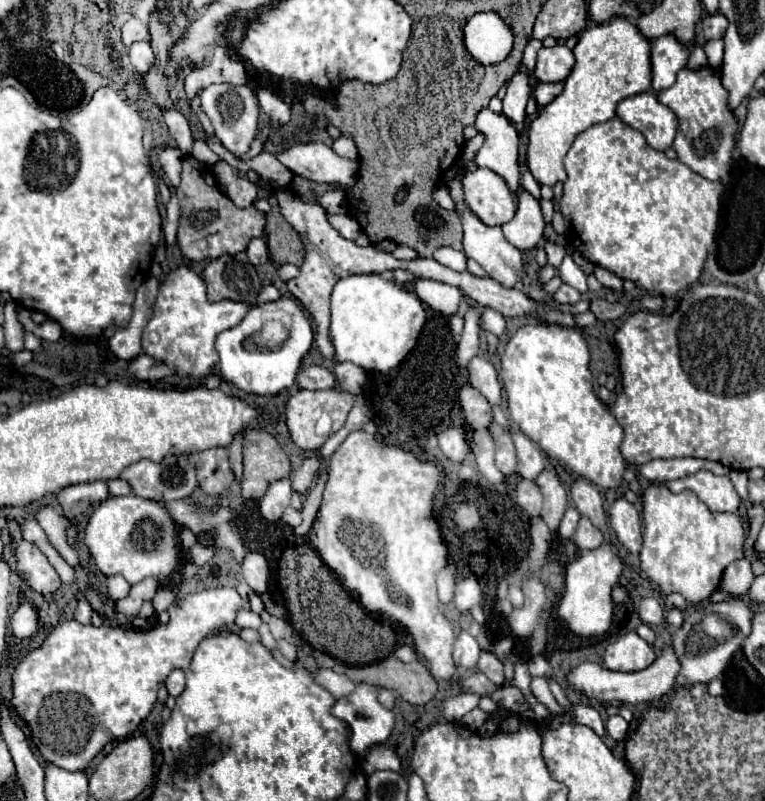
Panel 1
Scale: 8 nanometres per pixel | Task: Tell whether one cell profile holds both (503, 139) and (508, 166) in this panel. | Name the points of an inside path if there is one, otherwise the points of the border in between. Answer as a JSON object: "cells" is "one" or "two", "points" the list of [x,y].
{"cells":"one","points":[[504,153]]}

